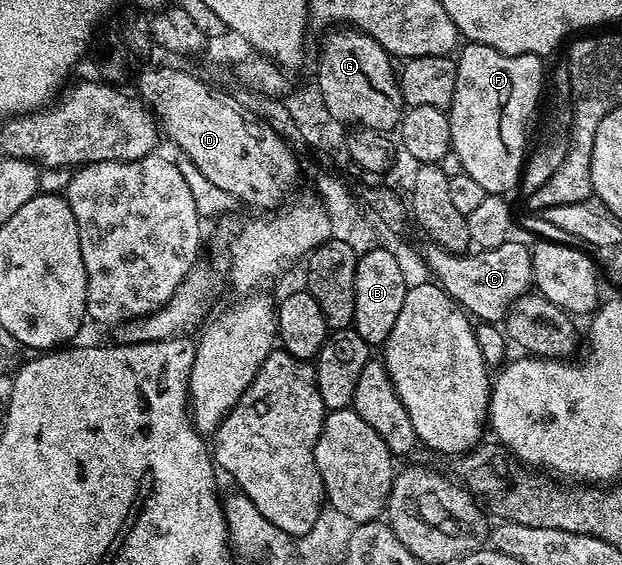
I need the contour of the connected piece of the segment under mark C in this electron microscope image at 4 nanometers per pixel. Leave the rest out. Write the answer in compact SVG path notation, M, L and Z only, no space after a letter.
M510 240L499 244L499 248L478 249L477 254L445 250L442 246L426 245L425 262L432 277L441 289L447 291L461 309L482 322L501 324L505 313L515 299L530 293L533 286L531 250L528 245Z

